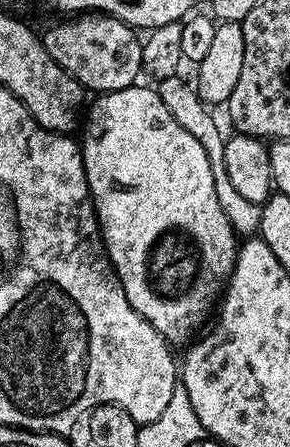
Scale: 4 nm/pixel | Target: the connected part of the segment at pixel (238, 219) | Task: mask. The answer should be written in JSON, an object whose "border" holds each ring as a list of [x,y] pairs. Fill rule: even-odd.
{"border":[[[179,74],[158,79],[157,89],[165,108],[169,108],[169,116],[173,116],[173,120],[177,120],[177,124],[181,124],[181,128],[185,128],[185,132],[189,132],[189,136],[197,136],[197,140],[201,140],[201,148],[205,148],[205,152],[209,156],[209,168],[213,168],[213,180],[217,188],[217,200],[221,204],[221,212],[225,212],[236,235],[254,235],[259,228],[259,206],[245,200],[245,196],[239,195],[229,181],[229,172],[225,172],[225,134],[219,131],[219,126],[215,123],[214,116],[211,115],[214,113],[209,109],[207,103],[201,100],[194,85],[188,79],[186,82]]]}

